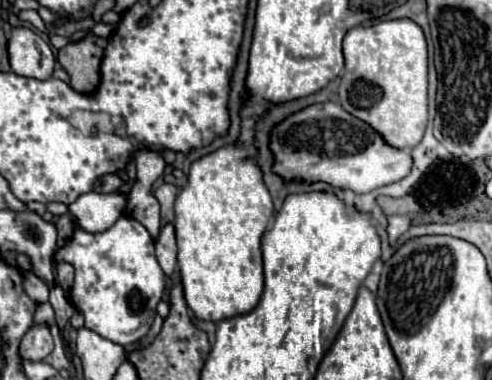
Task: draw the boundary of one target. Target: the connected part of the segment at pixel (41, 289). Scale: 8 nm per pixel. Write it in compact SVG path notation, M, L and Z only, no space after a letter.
M25 273L25 291L27 291L28 296L36 303L49 300L49 287L45 285L45 281L41 281L33 273Z

